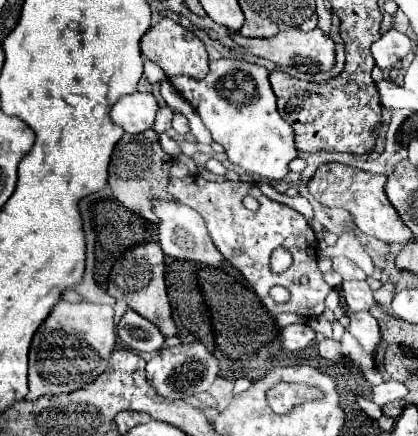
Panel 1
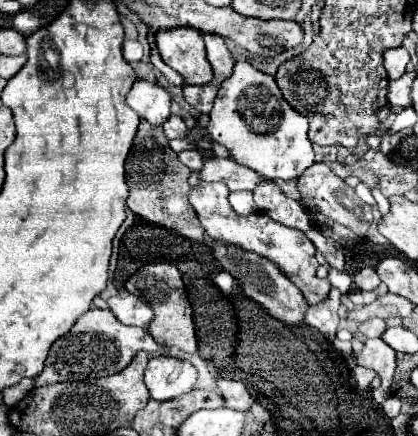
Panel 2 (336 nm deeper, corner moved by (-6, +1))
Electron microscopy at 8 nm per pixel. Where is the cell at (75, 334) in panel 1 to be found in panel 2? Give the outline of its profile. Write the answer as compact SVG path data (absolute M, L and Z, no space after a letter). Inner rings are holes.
M92 308L82 318L78 318L78 322L72 326L72 330L68 334L58 338L58 342L54 342L54 346L50 348L50 354L46 358L46 366L44 366L42 374L36 378L36 388L46 386L46 384L54 384L54 382L62 382L62 380L84 380L84 378L112 376L112 374L124 370L132 362L136 352L140 352L140 350L144 350L148 354L164 352L166 356L170 356L168 348L158 344L148 334L148 330L122 324L110 310ZM98 320L102 320L102 322L106 320L106 326L102 326L104 330L98 328Z

